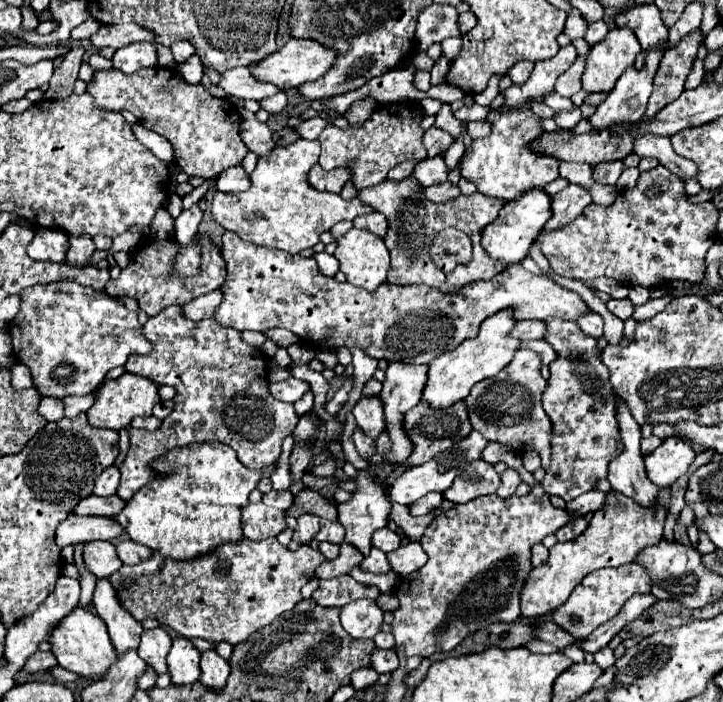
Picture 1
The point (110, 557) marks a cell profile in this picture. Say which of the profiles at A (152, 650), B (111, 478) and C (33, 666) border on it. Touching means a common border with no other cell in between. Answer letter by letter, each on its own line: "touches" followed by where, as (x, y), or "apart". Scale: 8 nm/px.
A: apart
B: apart
C: apart

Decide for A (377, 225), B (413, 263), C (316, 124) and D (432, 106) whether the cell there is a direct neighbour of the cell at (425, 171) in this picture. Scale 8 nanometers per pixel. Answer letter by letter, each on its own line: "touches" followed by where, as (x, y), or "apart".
A: apart
B: touches (418, 180)
C: apart
D: apart

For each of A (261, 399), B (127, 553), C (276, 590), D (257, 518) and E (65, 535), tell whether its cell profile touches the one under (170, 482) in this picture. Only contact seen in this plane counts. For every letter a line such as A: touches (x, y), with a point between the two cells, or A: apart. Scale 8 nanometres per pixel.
A: touches (191, 444)
B: touches (140, 543)
C: touches (200, 557)
D: touches (240, 518)
E: touches (121, 525)

